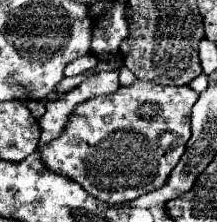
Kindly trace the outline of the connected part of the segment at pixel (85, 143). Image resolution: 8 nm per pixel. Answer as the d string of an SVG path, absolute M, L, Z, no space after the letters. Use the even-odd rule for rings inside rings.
M136 80L132 86L120 86L118 92L110 96L78 104L70 114L64 132L42 150L42 160L52 172L78 182L98 200L106 200L108 204L134 200L160 188L170 170L178 164L190 138L190 112L196 100L198 94L190 86L158 86L144 80Z

